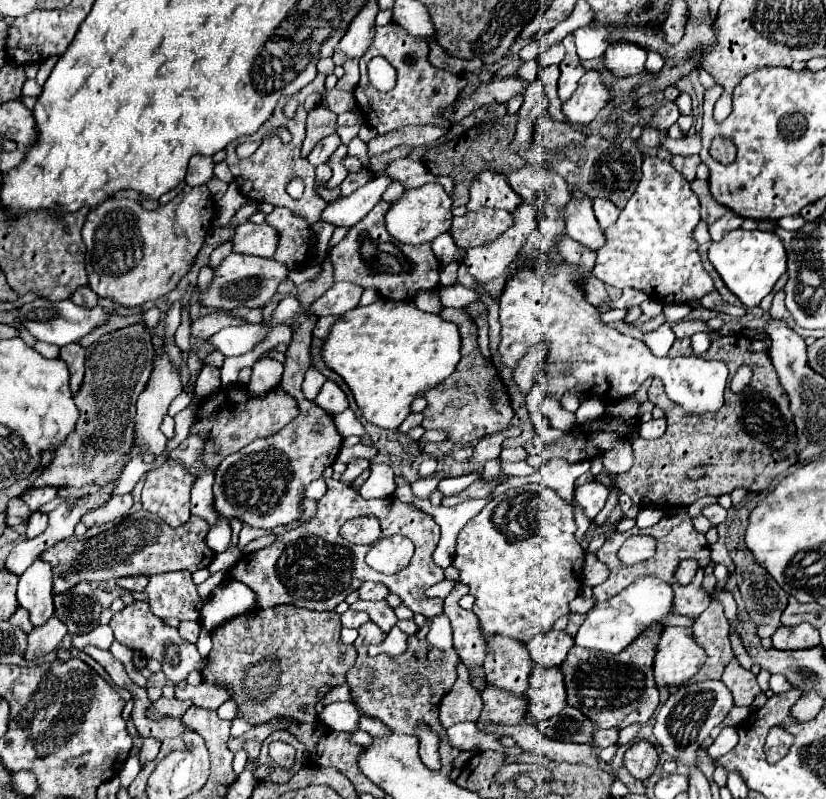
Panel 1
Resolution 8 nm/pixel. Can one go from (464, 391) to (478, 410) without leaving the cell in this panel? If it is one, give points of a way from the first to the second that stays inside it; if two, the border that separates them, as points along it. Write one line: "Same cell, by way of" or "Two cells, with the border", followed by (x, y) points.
Same cell, by way of (472, 398)

